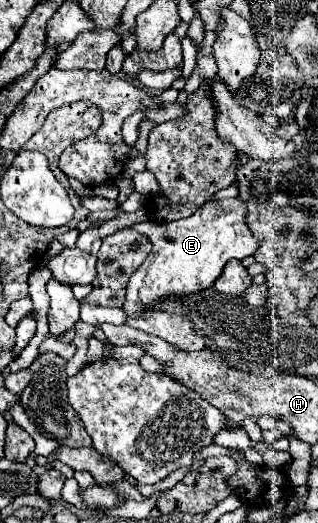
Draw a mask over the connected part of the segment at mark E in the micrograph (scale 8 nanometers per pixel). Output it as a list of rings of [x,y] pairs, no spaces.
[[[237,197],[211,201],[187,219],[167,225],[151,225],[151,221],[143,221],[135,223],[133,229],[145,233],[151,239],[153,249],[149,259],[141,263],[127,283],[125,303],[121,307],[127,317],[141,317],[159,301],[209,289],[223,273],[229,259],[245,259],[259,249],[259,243],[247,229],[247,209],[243,209],[243,203]]]

